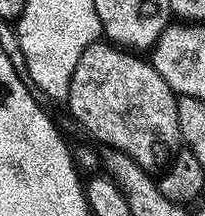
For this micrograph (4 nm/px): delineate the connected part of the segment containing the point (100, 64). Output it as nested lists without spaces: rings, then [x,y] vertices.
[[[103,39],[86,45],[81,49],[77,67],[73,67],[65,105],[71,108],[72,115],[83,124],[89,136],[107,145],[103,147],[122,149],[142,169],[155,171],[170,162],[180,144],[177,94],[161,79],[150,60],[142,61],[139,57],[142,56]]]

